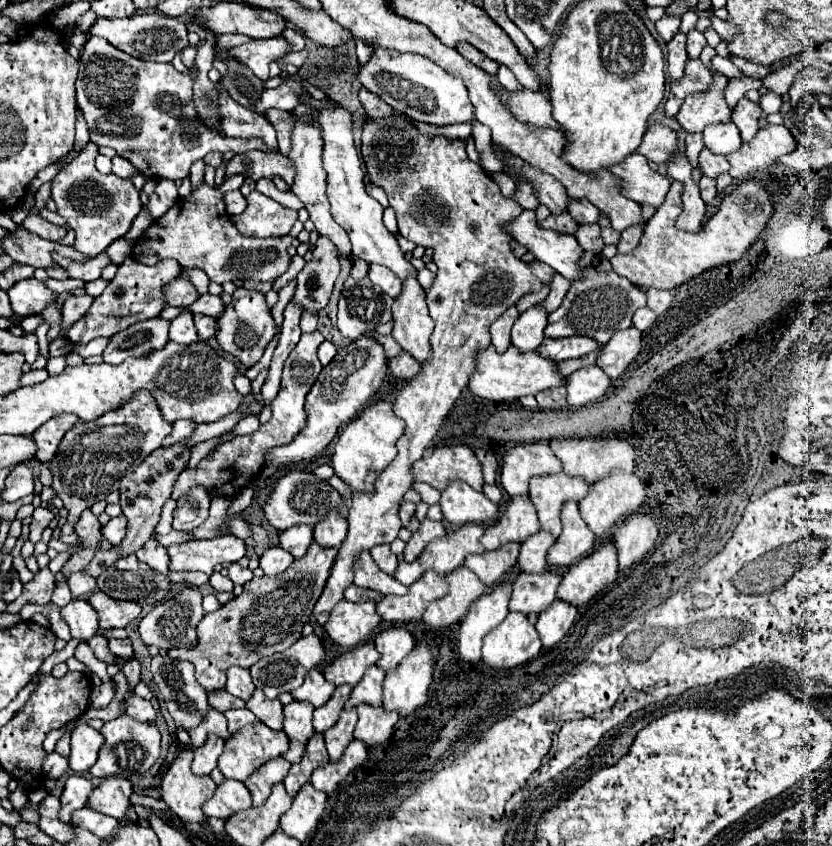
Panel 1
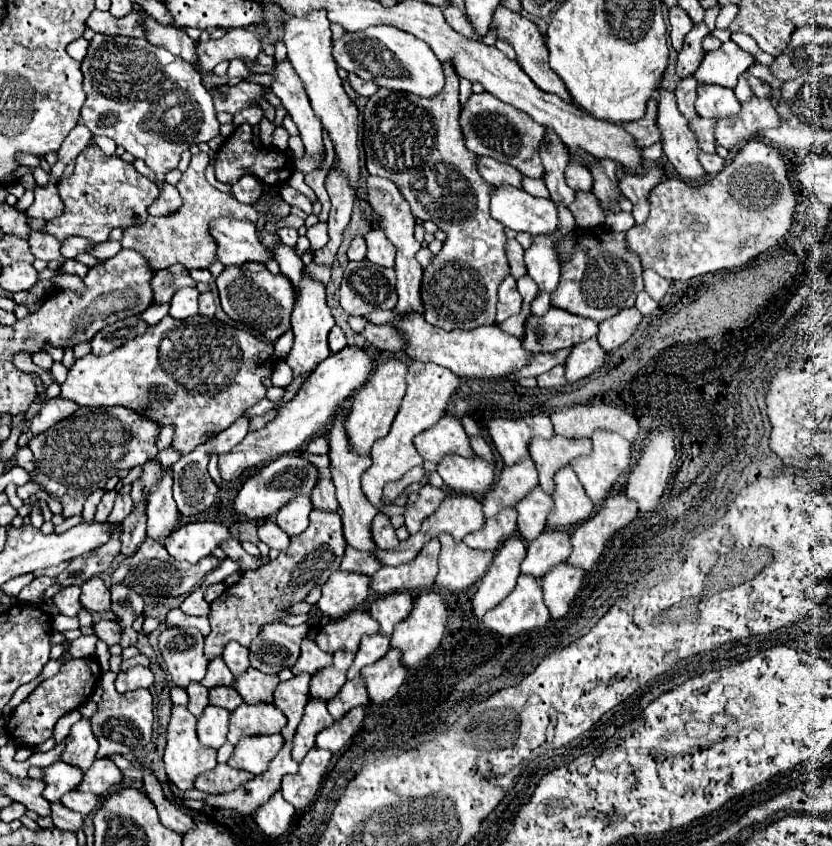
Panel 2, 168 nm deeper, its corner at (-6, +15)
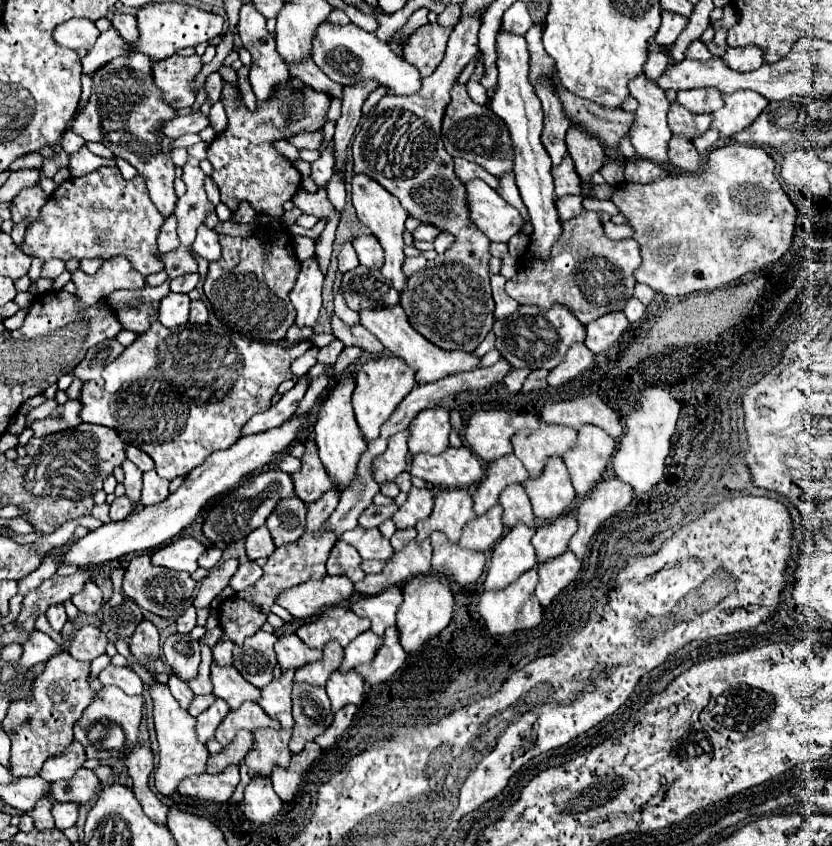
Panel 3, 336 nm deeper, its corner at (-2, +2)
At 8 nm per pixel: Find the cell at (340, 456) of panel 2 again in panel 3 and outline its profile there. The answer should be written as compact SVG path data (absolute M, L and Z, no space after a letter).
M340 376L328 396L324 398L320 410L318 410L318 420L314 426L316 432L316 446L320 450L320 460L326 466L332 482L340 488L348 488L352 478L356 476L356 464L360 460L360 454L364 452L366 440L364 434L360 432L356 420L354 420L354 410L352 410L352 392L356 388L356 380L352 376Z

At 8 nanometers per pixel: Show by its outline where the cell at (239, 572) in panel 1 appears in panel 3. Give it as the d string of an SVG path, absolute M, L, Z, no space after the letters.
M218 546L208 548L208 550L198 558L198 566L206 568L206 570L212 570L212 568L220 562L220 556L222 556L222 550L220 550Z

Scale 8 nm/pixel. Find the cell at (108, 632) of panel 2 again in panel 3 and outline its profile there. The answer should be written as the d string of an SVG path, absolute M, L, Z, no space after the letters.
M84 626L72 634L68 640L68 652L76 660L94 660L106 652L106 634L98 626Z

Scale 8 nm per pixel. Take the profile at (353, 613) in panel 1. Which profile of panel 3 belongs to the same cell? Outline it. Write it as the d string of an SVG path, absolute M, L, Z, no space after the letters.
M326 574L322 580L302 582L276 596L276 604L286 608L294 618L308 620L318 616L332 604L346 602L354 590L354 584L344 576Z

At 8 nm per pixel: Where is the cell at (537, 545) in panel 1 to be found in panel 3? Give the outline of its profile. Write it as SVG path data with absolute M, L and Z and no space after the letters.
M520 484L508 486L502 490L500 494L500 504L504 506L504 524L506 526L514 526L516 522L534 522L534 514L532 514L532 504L528 500L528 494L524 492L524 488Z

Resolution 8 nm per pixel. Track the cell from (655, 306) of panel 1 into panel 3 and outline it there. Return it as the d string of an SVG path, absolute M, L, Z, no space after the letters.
M636 284L636 288L634 288L634 296L642 302L642 304L650 304L652 302L652 298L656 296L656 292L650 288L650 286L646 286L646 284Z

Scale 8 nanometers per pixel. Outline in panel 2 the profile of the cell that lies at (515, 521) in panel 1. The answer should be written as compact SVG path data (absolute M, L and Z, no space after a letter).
M520 461L520 465L504 467L492 493L484 497L484 517L490 519L504 507L516 507L534 487L538 487L538 473L534 463Z

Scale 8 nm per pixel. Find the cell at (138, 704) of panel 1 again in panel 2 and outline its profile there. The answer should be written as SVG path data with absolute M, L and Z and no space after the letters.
M136 665L136 667L128 669L126 673L118 673L118 677L116 677L116 689L120 693L136 691L136 689L150 689L152 683L154 683L152 671L142 665Z

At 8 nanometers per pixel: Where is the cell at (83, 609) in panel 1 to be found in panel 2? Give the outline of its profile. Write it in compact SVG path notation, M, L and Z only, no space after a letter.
M64 587L60 593L56 593L52 597L52 601L58 605L62 615L68 617L76 617L82 611L82 603L80 603L80 587Z

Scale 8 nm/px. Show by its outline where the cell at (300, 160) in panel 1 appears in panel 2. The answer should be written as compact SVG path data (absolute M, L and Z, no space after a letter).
M288 59L282 63L276 63L276 71L272 75L276 79L270 85L270 89L276 97L280 97L282 105L292 115L292 121L296 123L296 127L300 131L306 157L320 155L324 161L326 149L322 143L322 129L320 129L320 121L316 121L316 115L310 107L304 81L296 75L296 71L292 69Z

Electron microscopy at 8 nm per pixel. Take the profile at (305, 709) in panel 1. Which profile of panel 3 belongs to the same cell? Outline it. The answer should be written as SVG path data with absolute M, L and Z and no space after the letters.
M294 670L282 672L280 678L274 678L268 686L264 686L260 690L262 696L258 700L262 710L270 718L278 720L284 730L292 730L292 726L294 726L294 718L290 712L290 708L292 708L292 700L290 700L292 680L294 680Z

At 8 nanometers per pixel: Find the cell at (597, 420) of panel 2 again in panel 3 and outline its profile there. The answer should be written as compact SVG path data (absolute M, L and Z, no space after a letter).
M580 394L570 400L546 402L540 416L544 422L572 426L574 430L584 424L594 424L604 428L612 438L620 438L622 434L620 418L616 412L594 394Z

